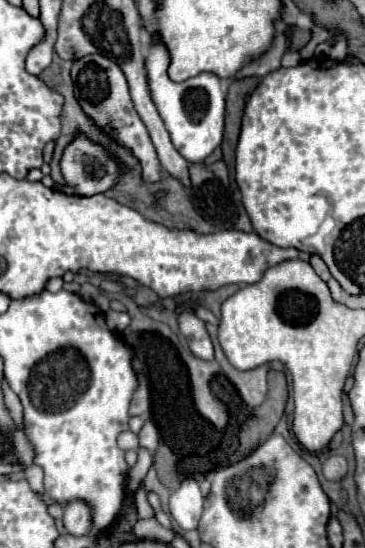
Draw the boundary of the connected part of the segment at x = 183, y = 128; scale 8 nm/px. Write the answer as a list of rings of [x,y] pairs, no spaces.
[[[151,39],[147,55],[147,77],[153,101],[159,109],[161,119],[165,121],[165,127],[171,135],[175,149],[189,163],[203,163],[221,145],[223,139],[223,119],[225,119],[226,94],[230,80],[217,79],[215,75],[201,73],[183,83],[173,83],[167,77],[167,65],[169,65],[167,49],[159,41]]]

